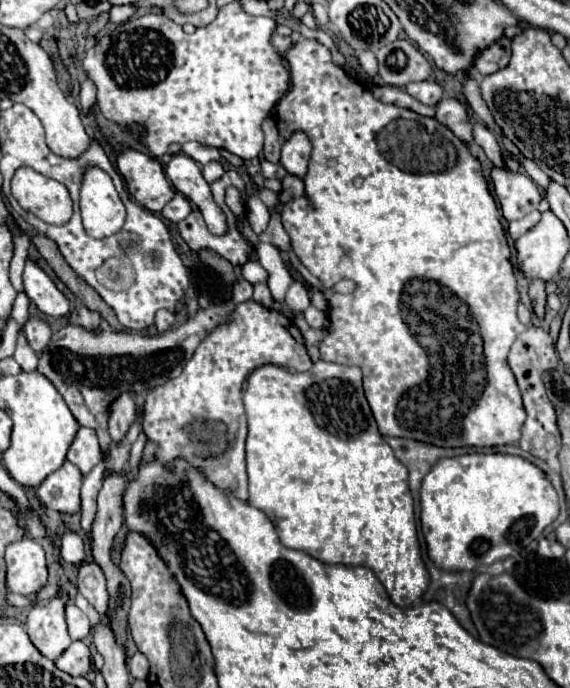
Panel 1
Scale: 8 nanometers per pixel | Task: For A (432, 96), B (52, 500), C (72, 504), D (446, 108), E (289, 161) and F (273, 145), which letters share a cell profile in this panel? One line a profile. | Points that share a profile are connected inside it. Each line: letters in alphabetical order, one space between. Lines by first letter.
A
B C
D
E
F

